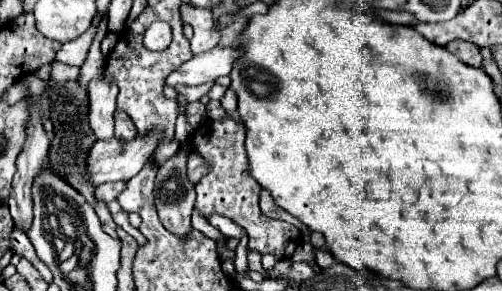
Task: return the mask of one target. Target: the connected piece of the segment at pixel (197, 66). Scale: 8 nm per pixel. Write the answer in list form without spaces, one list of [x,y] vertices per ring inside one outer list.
[[[215,47],[183,63],[179,69],[171,73],[171,77],[165,79],[165,83],[169,83],[171,87],[179,83],[193,87],[193,85],[201,85],[207,81],[215,81],[217,77],[229,75],[235,59],[239,59],[241,55],[243,51],[239,47]]]

